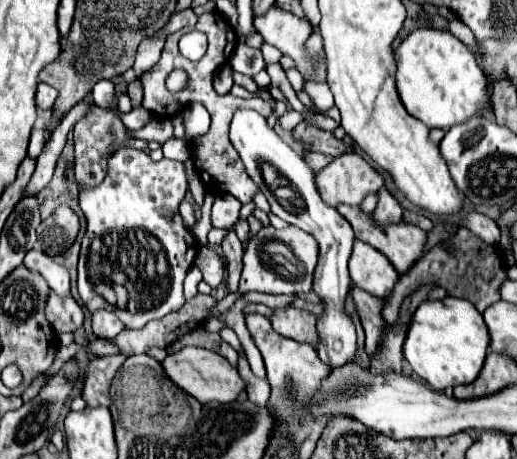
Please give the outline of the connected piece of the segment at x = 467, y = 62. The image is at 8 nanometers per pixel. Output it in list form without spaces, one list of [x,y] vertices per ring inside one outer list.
[[[415,29],[395,49],[397,89],[405,109],[427,127],[449,129],[479,115],[491,105],[489,79],[475,55],[455,35],[439,29]]]

